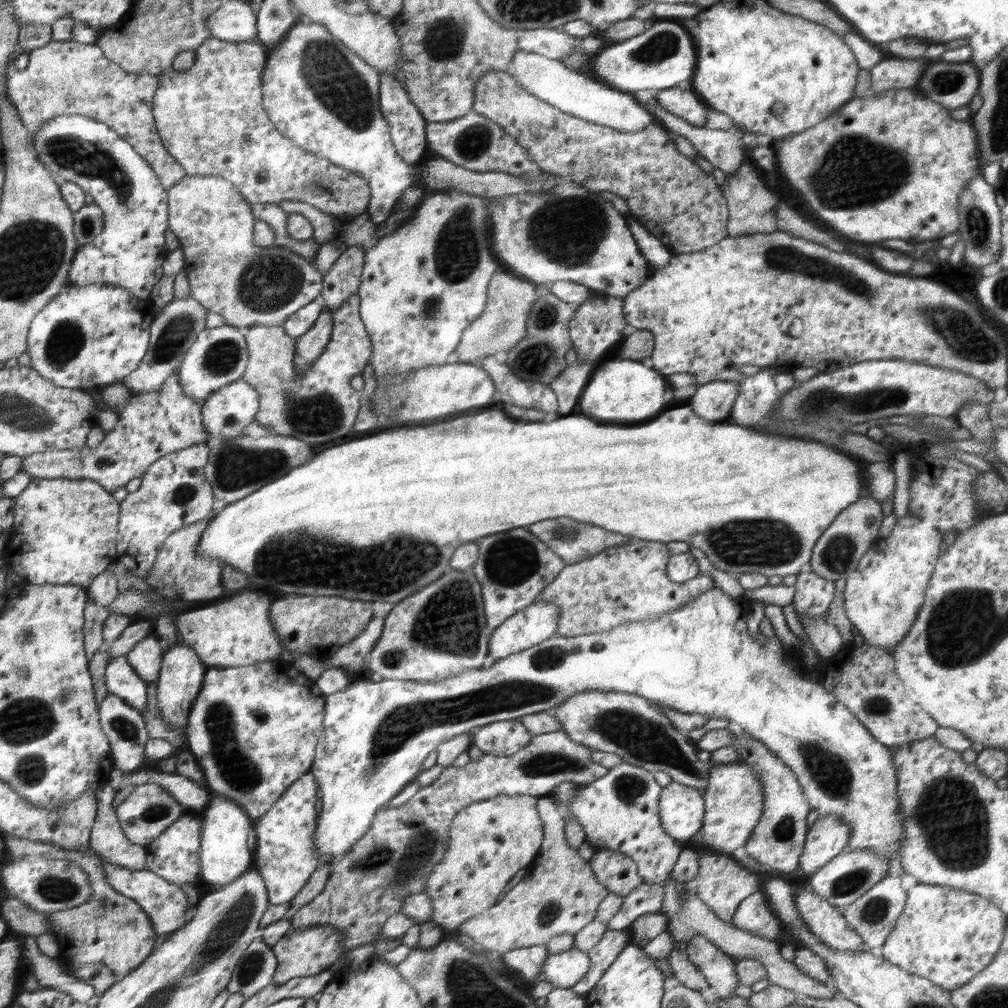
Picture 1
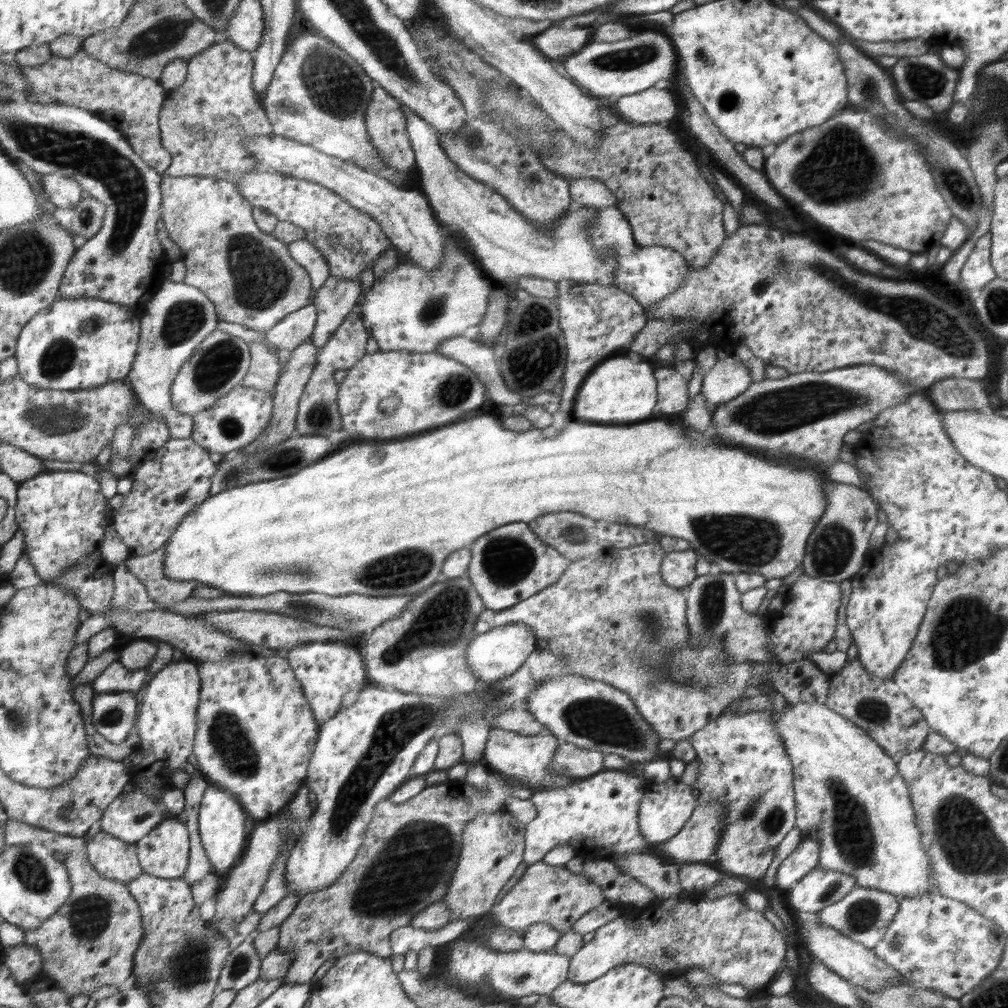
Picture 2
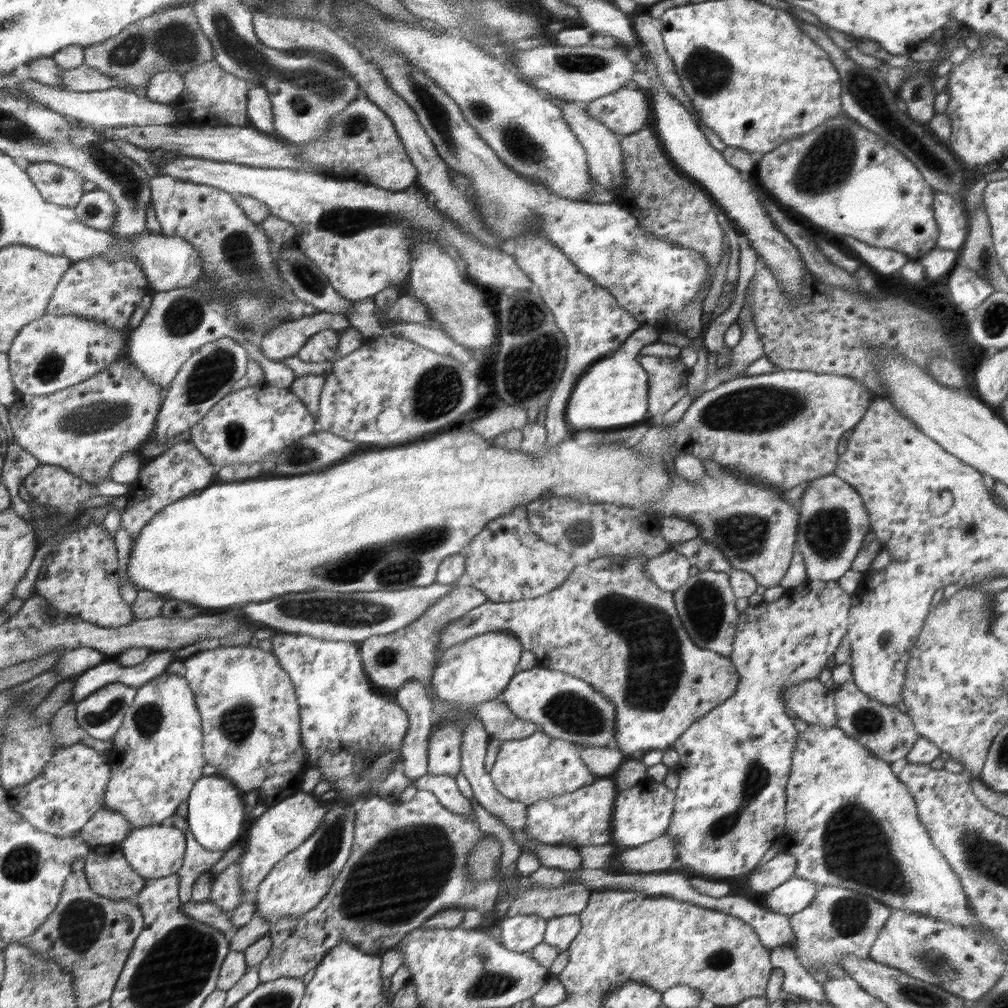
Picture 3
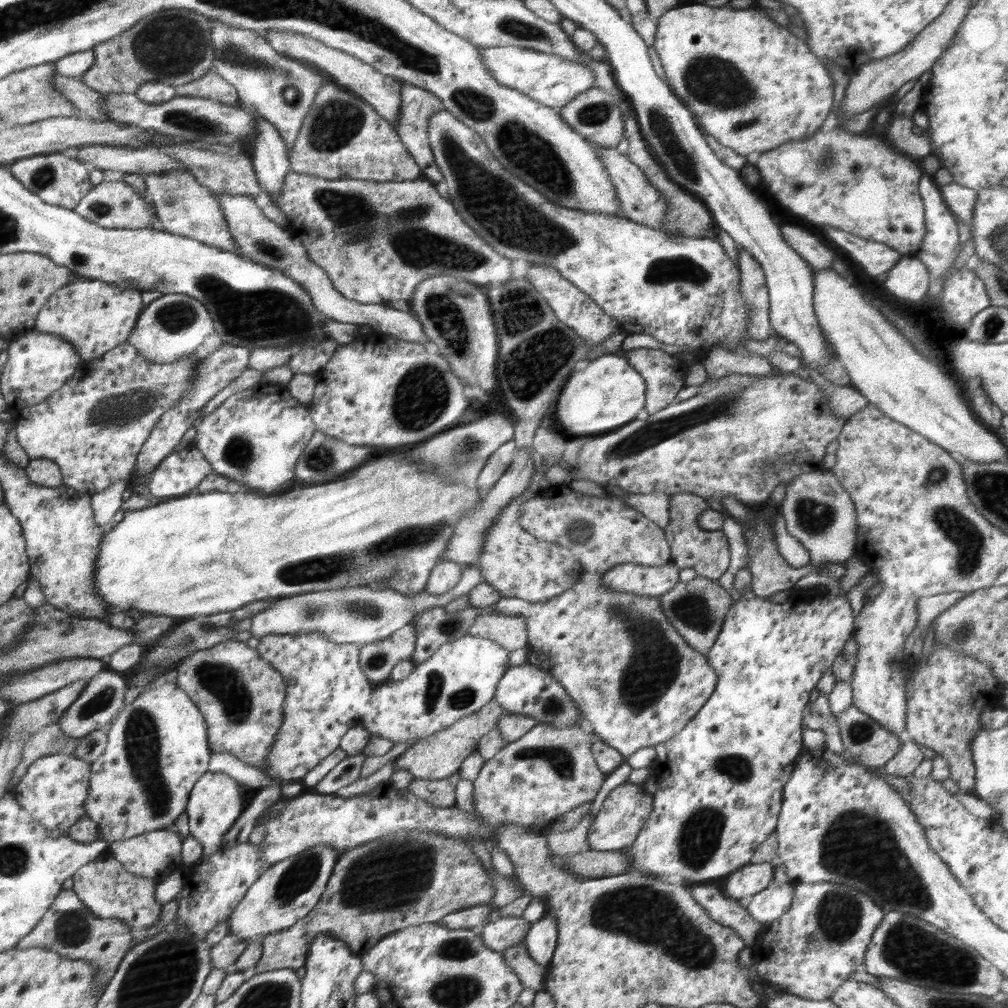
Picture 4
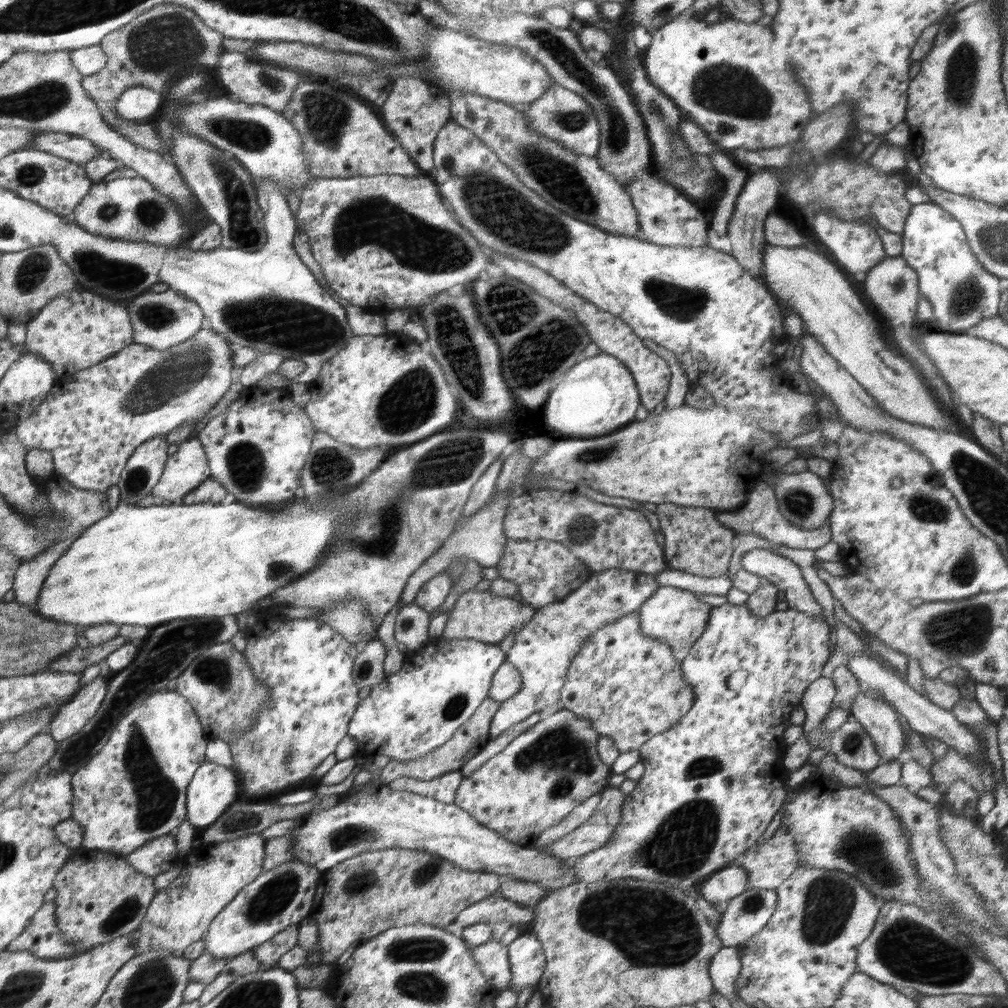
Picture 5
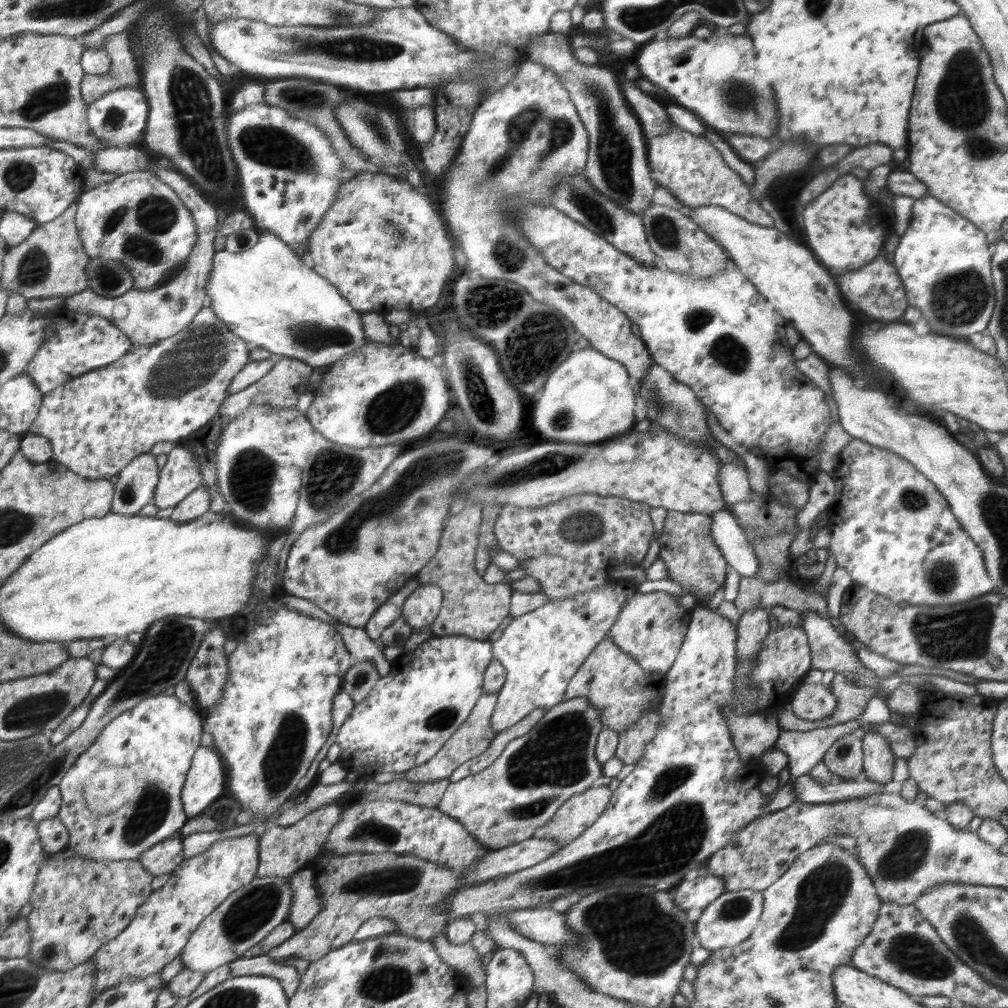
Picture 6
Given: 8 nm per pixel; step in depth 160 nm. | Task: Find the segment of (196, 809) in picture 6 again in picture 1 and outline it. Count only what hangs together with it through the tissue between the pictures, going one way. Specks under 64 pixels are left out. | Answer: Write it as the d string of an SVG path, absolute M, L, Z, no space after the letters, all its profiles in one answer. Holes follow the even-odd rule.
M218 795L211 798L208 806L200 814L202 819L206 820L206 836L201 836L202 881L216 887L226 886L238 880L238 876L248 871L252 864L252 854L248 850L248 840L246 840L252 822L238 803L230 802L230 799Z

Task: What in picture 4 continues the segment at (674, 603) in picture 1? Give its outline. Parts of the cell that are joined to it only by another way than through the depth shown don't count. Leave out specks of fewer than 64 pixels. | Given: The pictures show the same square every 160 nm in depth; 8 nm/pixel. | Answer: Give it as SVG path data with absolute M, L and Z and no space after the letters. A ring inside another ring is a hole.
M582 572L581 578L572 588L549 599L546 603L530 603L528 600L523 600L522 597L501 597L501 600L490 608L494 608L494 612L498 612L502 616L526 618L526 632L529 634L527 646L530 649L538 649L547 656L548 664L550 664L548 668L552 677L566 689L567 695L577 704L577 708L586 718L586 722L590 722L590 726L594 728L599 741L604 741L605 744L616 748L622 756L627 757L640 748L654 747L656 744L665 743L666 740L677 736L714 692L715 686L718 684L718 675L708 665L705 655L690 648L678 631L670 625L670 618L662 613L662 601L659 596L636 596L623 590L611 590L611 588L603 586L603 582L601 582L603 574L604 572ZM472 606L459 615L447 615L444 607L420 612L411 623L418 633L417 649L413 652L412 662L415 665L422 664L444 644L468 636L475 620L478 620L478 614L478 607ZM828 694L820 695L812 704L803 710L803 722L812 730L822 729L825 732L826 749L838 755L847 755L840 739L837 719L831 714Z

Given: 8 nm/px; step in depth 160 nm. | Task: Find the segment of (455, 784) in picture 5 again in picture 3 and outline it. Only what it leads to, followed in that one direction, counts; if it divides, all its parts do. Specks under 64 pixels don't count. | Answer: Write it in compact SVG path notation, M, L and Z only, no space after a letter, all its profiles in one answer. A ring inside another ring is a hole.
M417 790L412 800L405 803L392 803L375 794L369 796L361 807L354 825L358 828L358 844L354 844L354 856L349 856L350 864L345 864L346 872L337 876L338 884L333 884L329 894L313 910L300 916L284 916L269 930L272 946L266 958L261 960L257 972L261 983L280 977L302 979L340 943L350 943L362 952L382 956L396 947L405 934L425 924L431 916L450 908L479 910L485 918L478 928L492 930L494 938L498 938L499 921L495 916L489 916L497 897L498 884L493 880L470 882L467 867L467 856L473 852L482 835L475 812L452 812L427 790Z

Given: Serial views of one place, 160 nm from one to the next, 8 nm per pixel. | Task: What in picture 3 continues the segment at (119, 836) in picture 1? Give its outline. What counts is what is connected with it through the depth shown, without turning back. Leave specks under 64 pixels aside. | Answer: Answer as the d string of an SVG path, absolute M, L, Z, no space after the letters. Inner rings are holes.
M117 845L91 847L83 871L93 891L104 898L133 902L142 890L142 877L132 870Z

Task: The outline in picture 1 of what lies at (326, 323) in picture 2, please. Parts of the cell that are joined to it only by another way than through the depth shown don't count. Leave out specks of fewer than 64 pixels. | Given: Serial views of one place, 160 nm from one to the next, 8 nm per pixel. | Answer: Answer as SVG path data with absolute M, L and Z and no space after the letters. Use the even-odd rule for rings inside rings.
M360 245L348 246L324 276L324 290L320 295L323 308L332 315L349 296L358 293L365 254Z

